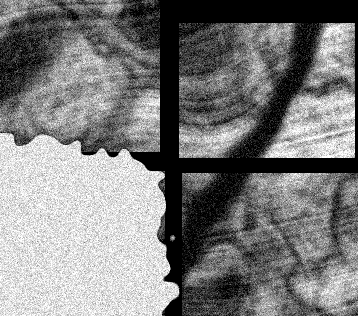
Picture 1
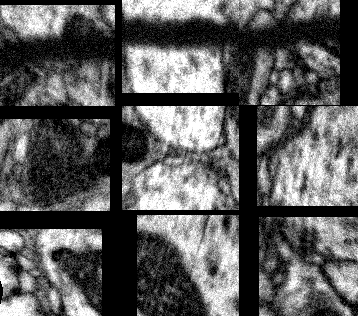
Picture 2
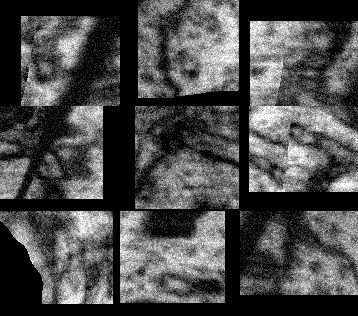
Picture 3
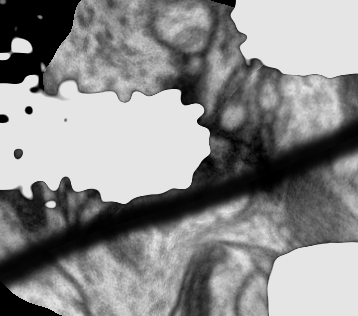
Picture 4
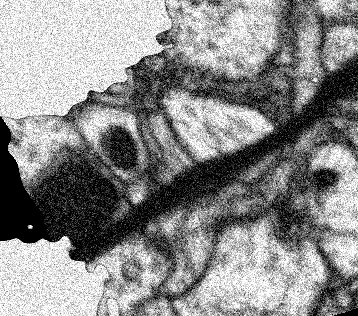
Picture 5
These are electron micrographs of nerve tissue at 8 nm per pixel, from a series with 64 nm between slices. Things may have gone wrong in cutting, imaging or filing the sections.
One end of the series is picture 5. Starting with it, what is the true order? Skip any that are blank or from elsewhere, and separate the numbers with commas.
5, 3, 1, 4, 2

